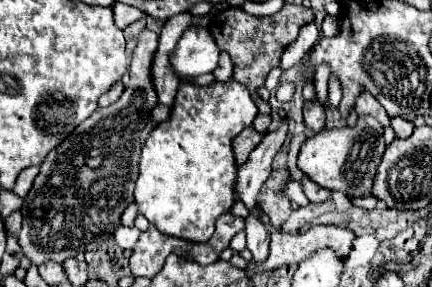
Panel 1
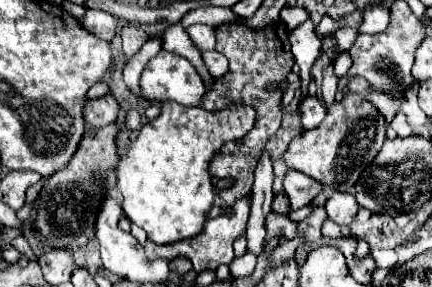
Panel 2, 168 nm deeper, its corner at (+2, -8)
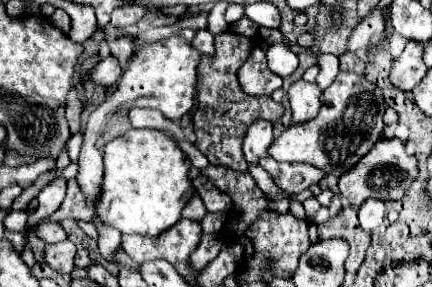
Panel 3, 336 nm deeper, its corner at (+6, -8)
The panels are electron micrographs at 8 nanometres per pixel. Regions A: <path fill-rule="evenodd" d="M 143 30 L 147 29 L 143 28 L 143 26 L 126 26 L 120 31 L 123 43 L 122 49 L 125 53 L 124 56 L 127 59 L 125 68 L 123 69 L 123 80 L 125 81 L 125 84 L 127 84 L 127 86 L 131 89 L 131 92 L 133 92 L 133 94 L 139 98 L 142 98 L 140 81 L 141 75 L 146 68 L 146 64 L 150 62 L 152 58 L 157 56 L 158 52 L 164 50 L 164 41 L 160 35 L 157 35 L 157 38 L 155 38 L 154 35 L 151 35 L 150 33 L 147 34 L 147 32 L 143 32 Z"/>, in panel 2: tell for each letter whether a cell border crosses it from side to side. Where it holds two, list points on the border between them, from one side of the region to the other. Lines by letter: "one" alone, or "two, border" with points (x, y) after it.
A: two, border (151, 35), (140, 48), (127, 59)

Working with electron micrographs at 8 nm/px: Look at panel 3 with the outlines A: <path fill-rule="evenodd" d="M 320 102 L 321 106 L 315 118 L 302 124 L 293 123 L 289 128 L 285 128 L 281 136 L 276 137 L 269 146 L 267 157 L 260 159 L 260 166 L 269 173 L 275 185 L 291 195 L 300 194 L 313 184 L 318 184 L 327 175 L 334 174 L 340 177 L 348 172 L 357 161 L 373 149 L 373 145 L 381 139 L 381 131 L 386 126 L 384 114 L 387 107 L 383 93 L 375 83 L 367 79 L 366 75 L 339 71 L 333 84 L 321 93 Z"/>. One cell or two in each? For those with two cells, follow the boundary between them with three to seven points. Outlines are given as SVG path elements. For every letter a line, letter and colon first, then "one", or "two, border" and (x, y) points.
A: two, border (267, 155), (271, 155), (281, 162), (308, 163), (319, 167), (326, 175)

